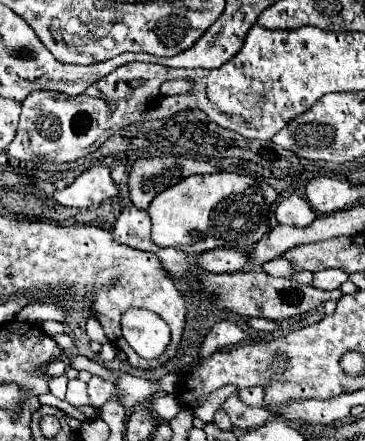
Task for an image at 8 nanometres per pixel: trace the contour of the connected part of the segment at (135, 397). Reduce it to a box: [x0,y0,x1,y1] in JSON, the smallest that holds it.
[117,373,179,411]

